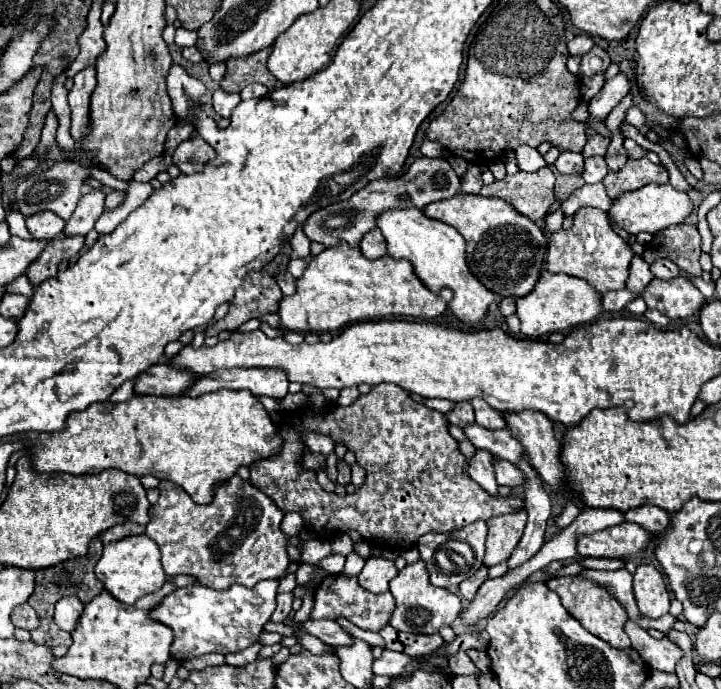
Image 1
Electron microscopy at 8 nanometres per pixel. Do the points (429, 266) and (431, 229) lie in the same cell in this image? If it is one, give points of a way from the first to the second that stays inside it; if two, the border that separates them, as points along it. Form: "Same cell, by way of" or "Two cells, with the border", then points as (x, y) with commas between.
Same cell, by way of (434, 248)

